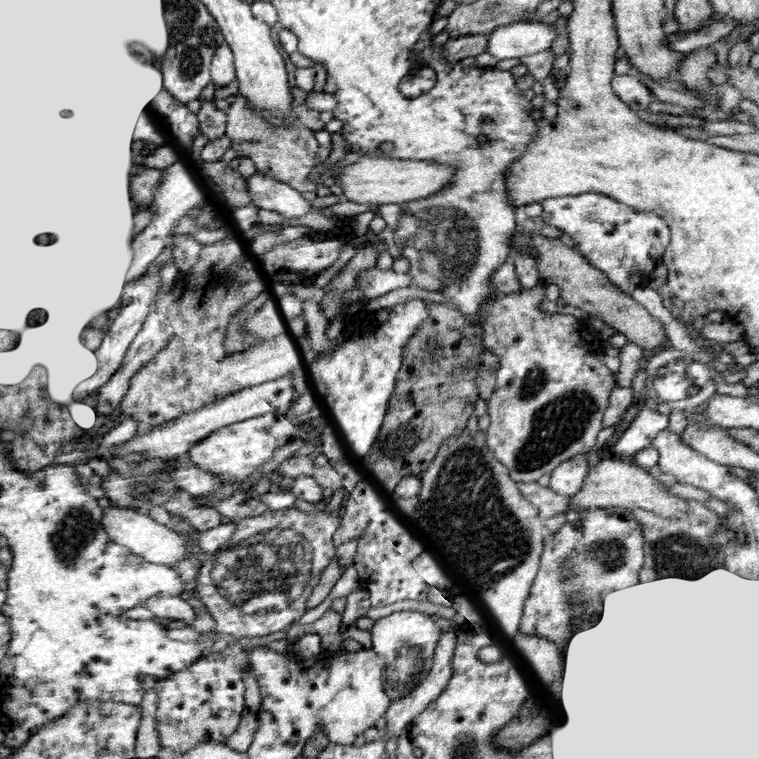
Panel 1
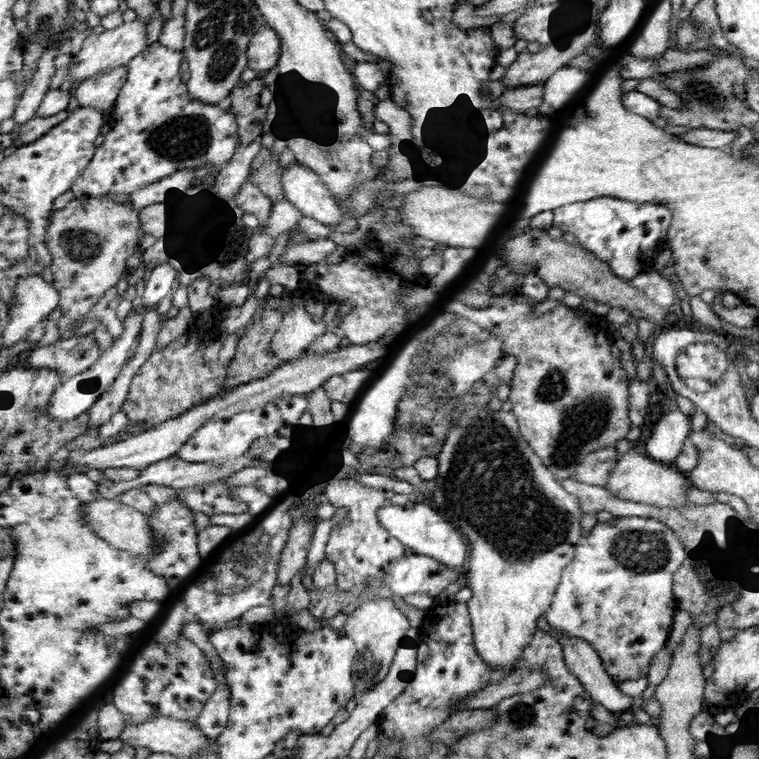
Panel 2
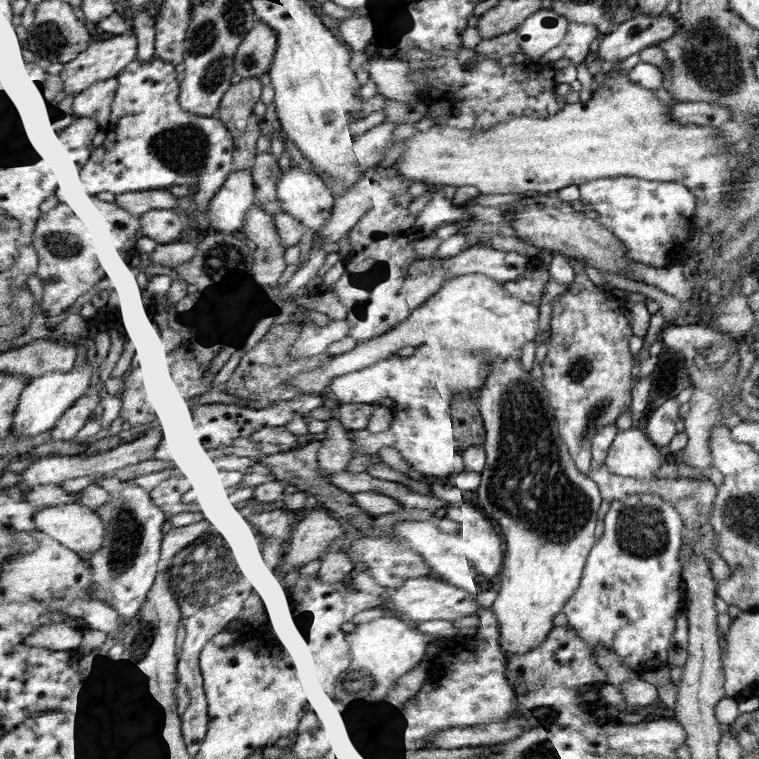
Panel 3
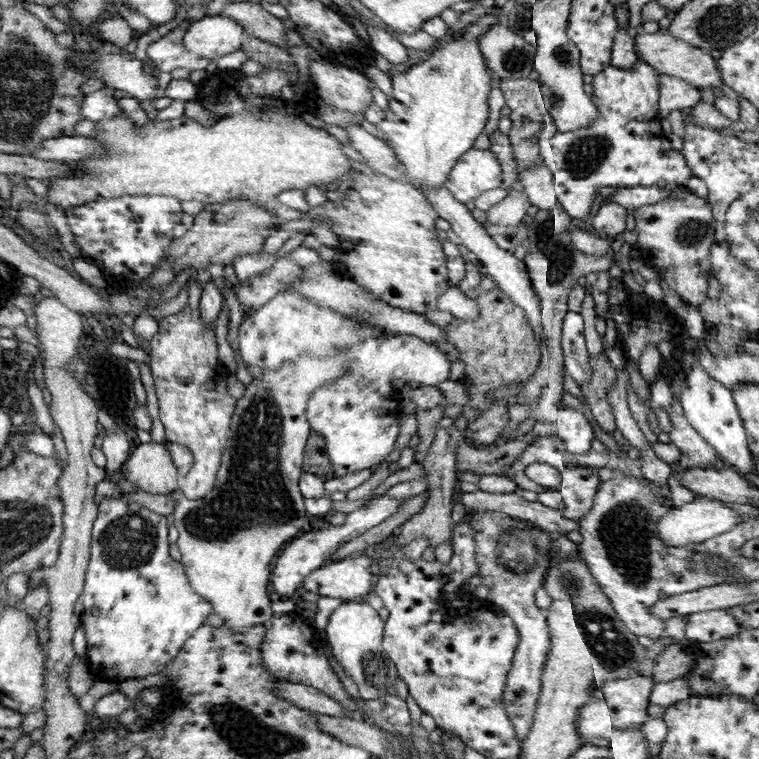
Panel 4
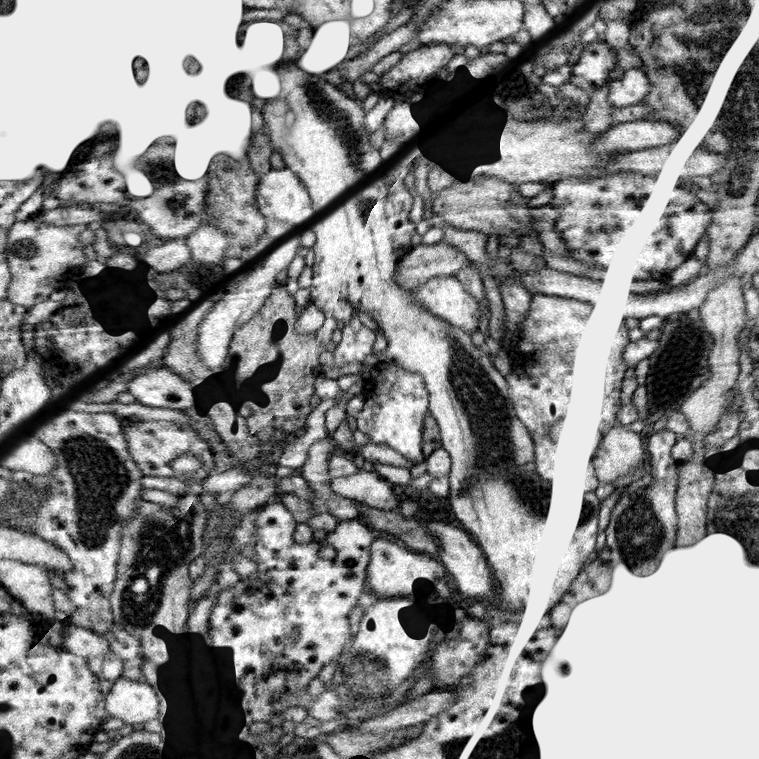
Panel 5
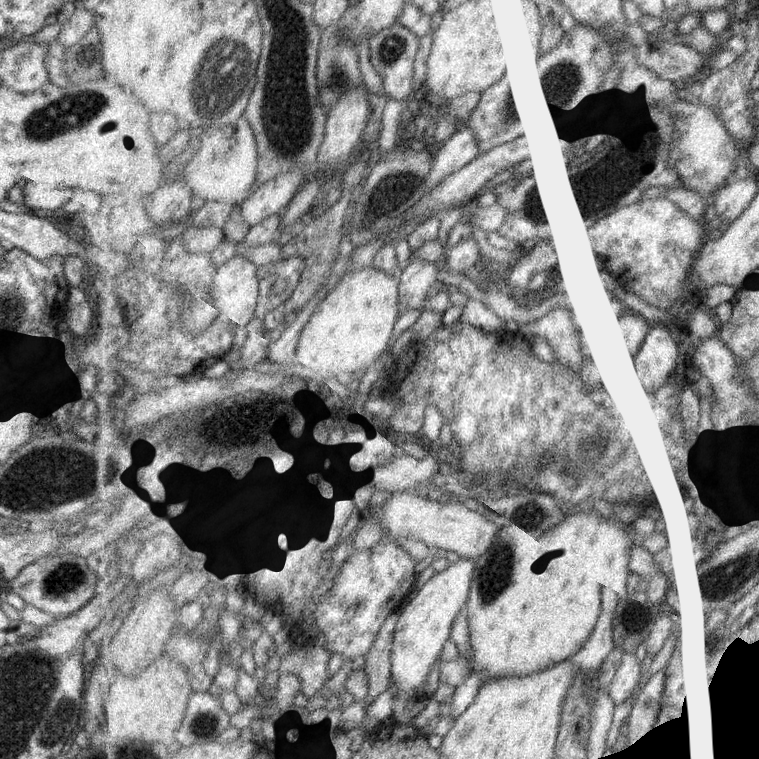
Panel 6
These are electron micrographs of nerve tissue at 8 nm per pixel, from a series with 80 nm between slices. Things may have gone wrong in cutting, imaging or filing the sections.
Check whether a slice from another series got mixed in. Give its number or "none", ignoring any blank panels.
6

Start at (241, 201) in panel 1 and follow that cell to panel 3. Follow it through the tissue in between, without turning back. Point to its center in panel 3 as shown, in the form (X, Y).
(266, 169)

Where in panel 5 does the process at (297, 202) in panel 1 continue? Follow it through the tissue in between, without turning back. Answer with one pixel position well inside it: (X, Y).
(284, 196)

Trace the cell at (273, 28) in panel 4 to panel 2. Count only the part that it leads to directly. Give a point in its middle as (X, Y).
(530, 69)

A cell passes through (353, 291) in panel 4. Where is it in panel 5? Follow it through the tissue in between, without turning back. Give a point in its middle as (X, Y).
(420, 264)

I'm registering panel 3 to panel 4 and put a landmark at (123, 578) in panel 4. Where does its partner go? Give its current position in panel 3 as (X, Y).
(643, 567)

